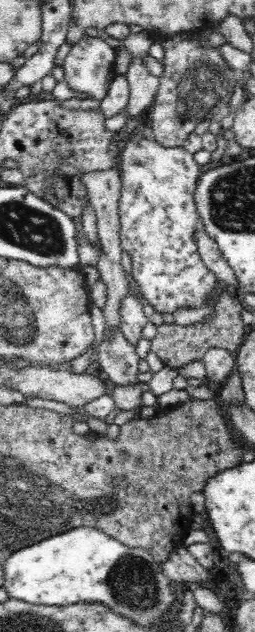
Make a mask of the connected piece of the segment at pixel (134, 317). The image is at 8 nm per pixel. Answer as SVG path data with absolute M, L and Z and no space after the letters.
M131 287L129 293L121 300L119 329L130 345L135 346L143 337L143 328L149 323L144 306L145 302L140 299L140 294L134 287Z

